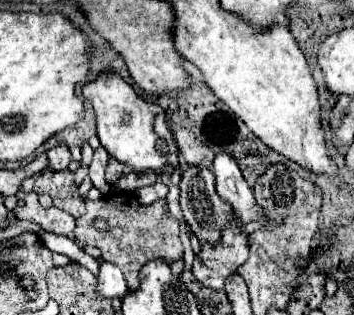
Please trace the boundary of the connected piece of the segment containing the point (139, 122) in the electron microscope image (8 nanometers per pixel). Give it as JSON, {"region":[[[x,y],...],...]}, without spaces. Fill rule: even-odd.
{"region":[[[103,72],[83,86],[83,96],[91,102],[97,120],[97,136],[101,146],[125,166],[133,170],[153,170],[161,174],[167,158],[179,158],[175,138],[167,126],[167,116],[155,102],[147,102],[115,72]]]}

